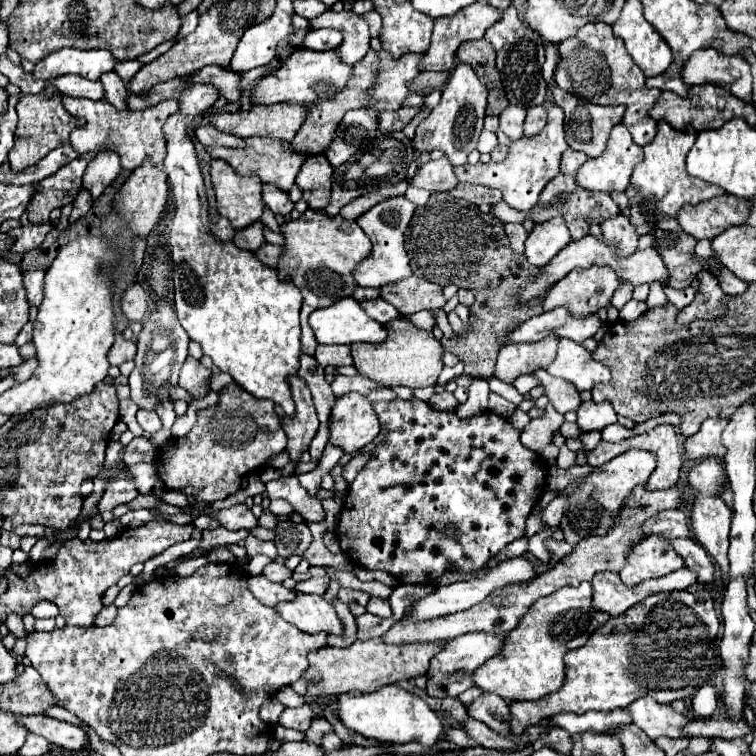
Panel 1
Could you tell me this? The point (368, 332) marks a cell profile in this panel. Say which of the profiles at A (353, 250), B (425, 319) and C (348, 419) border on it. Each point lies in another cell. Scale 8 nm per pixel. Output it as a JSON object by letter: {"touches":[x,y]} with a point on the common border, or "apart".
{"A":{"touches":[318,309]},"B":"apart","C":"apart"}

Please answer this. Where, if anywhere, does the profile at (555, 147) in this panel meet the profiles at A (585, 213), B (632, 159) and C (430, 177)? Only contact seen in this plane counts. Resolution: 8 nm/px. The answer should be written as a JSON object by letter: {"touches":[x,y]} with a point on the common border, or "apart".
{"A":{"touches":[541,190]},"B":"apart","C":{"touches":[455,175]}}

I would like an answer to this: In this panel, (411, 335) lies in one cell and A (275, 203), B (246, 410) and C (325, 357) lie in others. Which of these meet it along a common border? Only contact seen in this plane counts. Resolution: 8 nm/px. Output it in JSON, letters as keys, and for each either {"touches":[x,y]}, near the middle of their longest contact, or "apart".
{"A":"apart","B":"apart","C":{"touches":[351,354]}}

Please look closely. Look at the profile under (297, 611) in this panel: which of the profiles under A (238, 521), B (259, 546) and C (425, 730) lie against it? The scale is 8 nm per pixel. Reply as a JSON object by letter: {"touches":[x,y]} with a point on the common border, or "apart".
{"A":"apart","B":"apart","C":"apart"}

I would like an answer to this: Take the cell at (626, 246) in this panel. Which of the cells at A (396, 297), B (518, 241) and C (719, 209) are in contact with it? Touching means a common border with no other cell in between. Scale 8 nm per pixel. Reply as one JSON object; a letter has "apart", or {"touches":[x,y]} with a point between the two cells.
{"A":"apart","B":"apart","C":"apart"}

